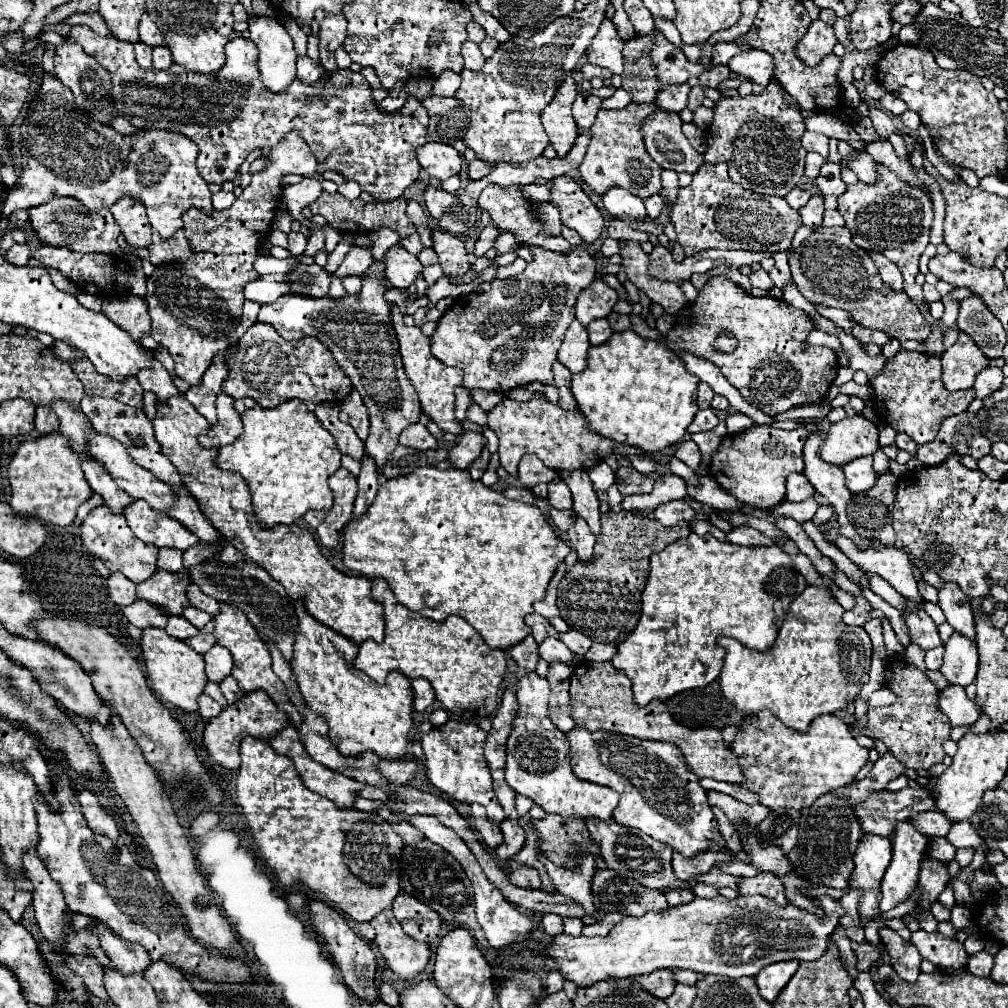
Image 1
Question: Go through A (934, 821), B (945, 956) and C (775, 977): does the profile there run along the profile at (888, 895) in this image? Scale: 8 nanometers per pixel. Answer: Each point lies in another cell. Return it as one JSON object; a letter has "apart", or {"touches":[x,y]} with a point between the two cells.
{"A":{"touches":[918,829]},"B":"apart","C":"apart"}

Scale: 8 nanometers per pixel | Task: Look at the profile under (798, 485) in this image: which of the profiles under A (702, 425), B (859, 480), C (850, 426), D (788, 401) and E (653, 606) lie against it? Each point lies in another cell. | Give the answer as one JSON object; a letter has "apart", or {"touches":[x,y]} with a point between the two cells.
{"A":"apart","B":"apart","C":"apart","D":"apart","E":"apart"}

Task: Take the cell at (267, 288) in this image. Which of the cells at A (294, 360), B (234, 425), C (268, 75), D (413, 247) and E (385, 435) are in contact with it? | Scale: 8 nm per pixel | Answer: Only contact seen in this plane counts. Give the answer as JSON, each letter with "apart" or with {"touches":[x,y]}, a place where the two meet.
{"A":"apart","B":"apart","C":"apart","D":"apart","E":{"touches":[276,299]}}

